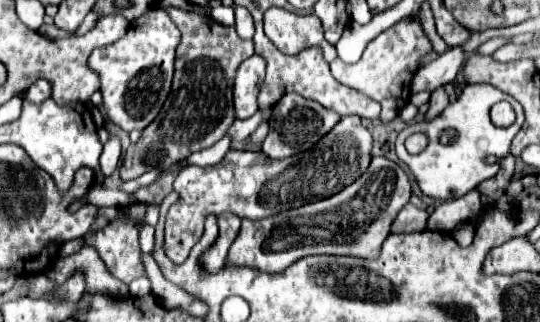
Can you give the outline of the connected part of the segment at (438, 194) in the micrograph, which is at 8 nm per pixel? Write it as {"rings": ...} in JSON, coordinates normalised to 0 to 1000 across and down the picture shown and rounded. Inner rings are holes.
{"rings":[[[870,261],[859,273],[852,304],[830,323],[830,335],[819,354],[811,354],[804,373],[756,385],[733,429],[733,478],[759,522],[785,609],[815,627],[844,621],[863,596],[878,590],[889,565],[919,547],[919,534],[926,528],[926,503],[944,478],[944,441],[959,416],[967,379],[970,379],[967,329],[948,298],[933,292],[930,280],[919,280],[907,261]],[[926,311],[944,317],[956,348],[956,379],[941,398],[915,391],[904,360],[907,335]],[[767,410],[781,410],[796,429],[796,447],[770,484],[756,478],[748,460],[748,435]],[[900,484],[919,484],[922,491],[919,509],[904,516],[896,503]]]}

